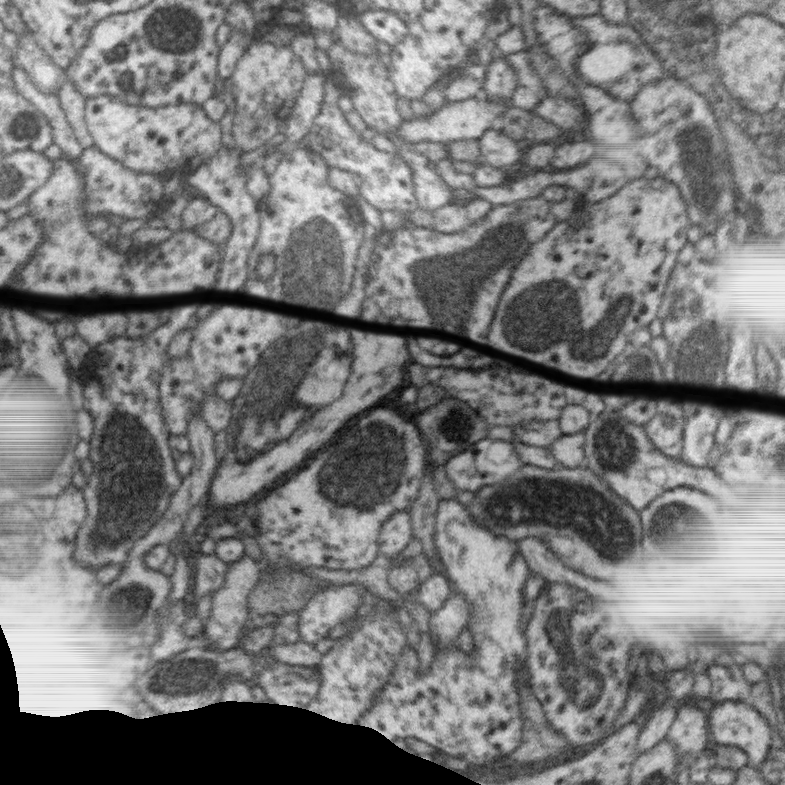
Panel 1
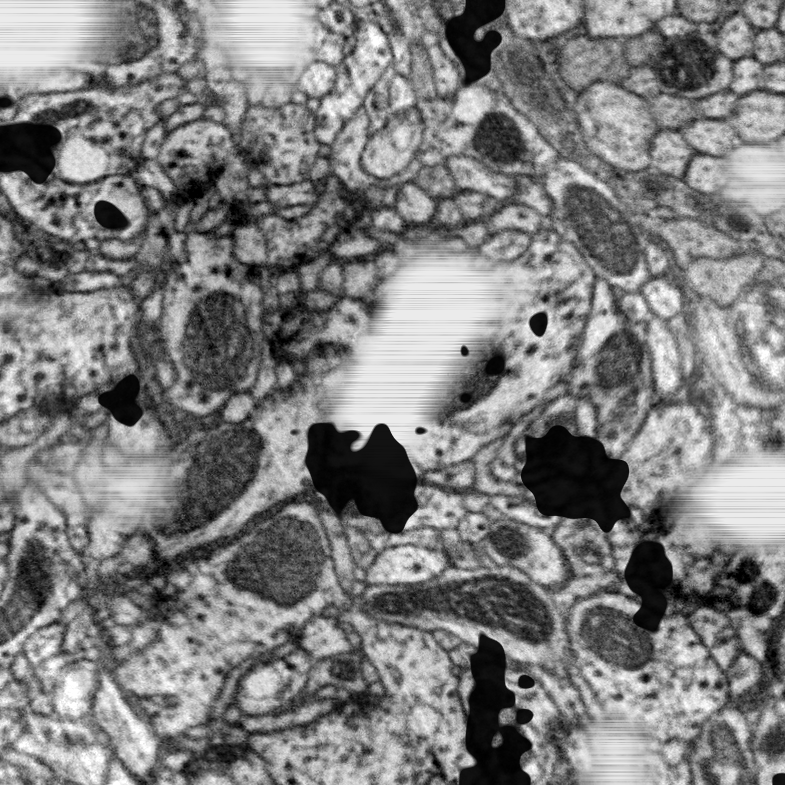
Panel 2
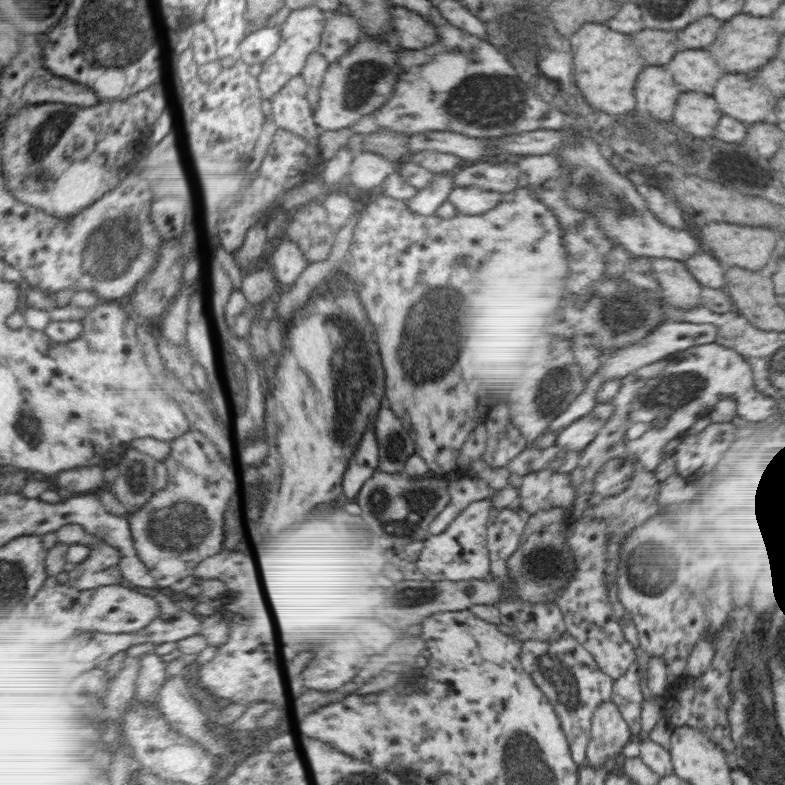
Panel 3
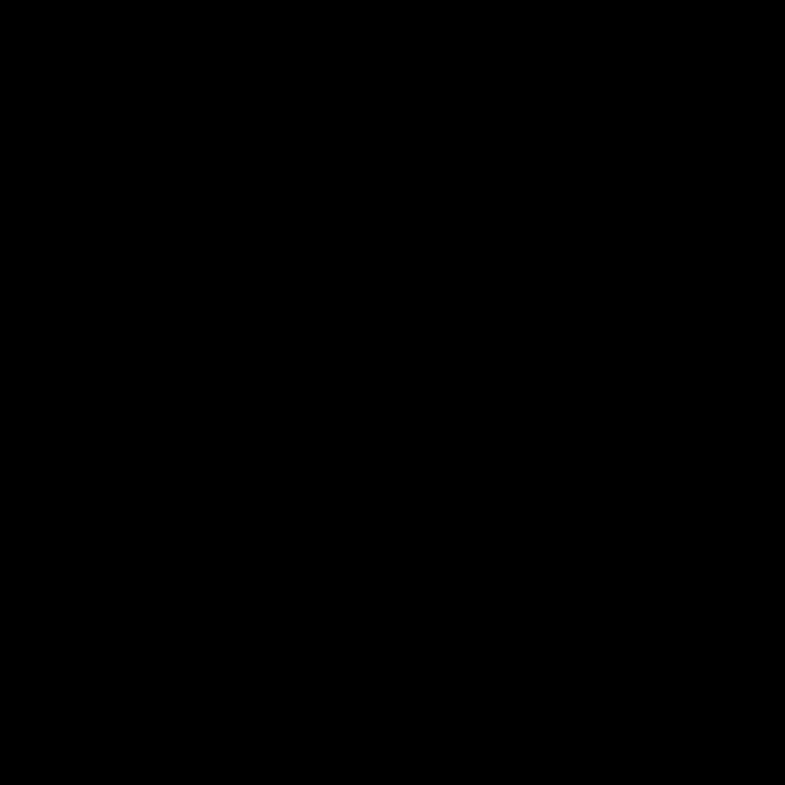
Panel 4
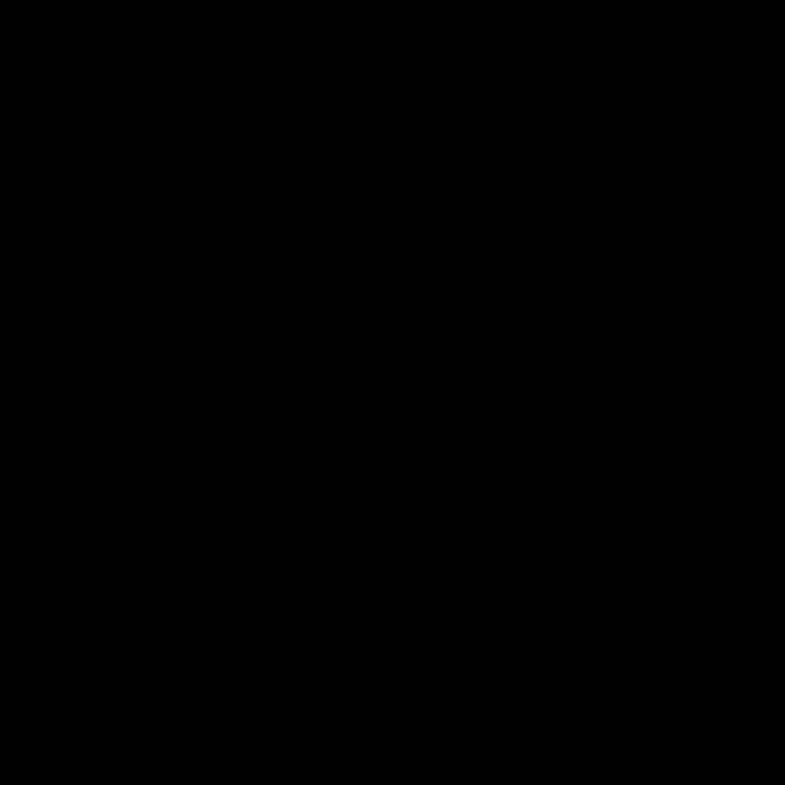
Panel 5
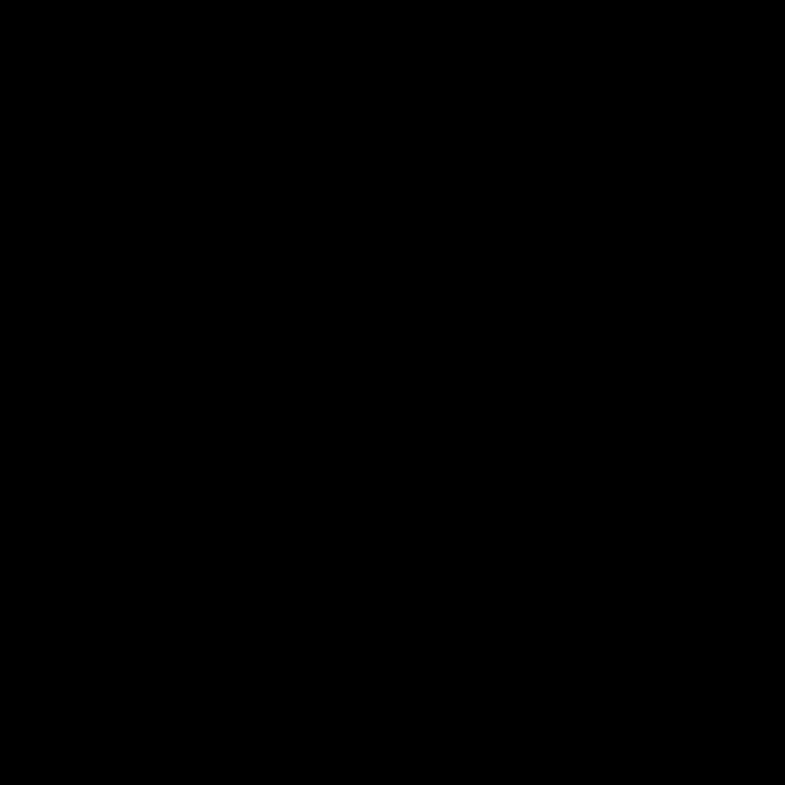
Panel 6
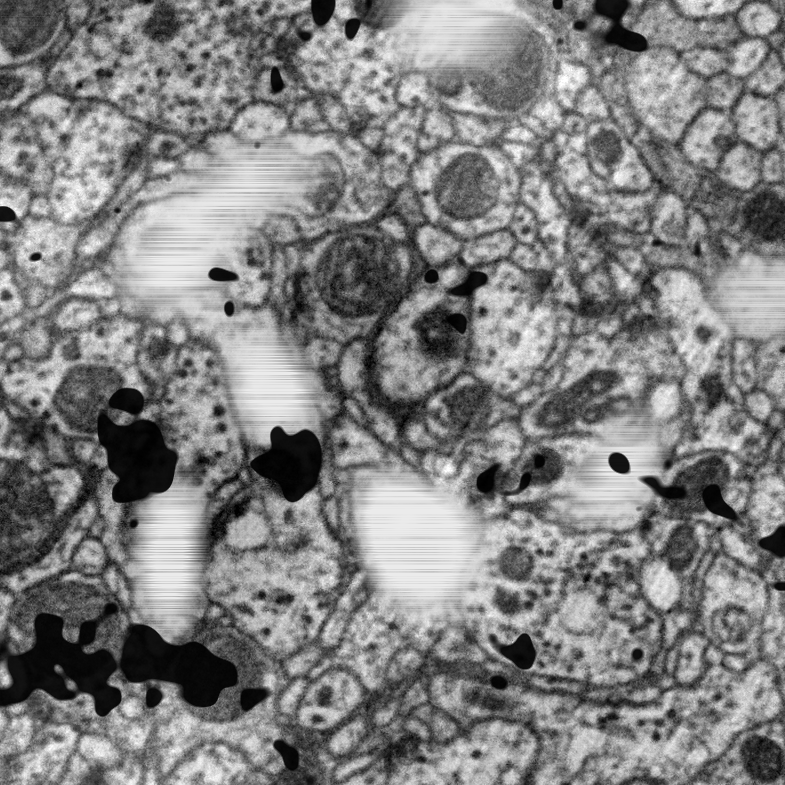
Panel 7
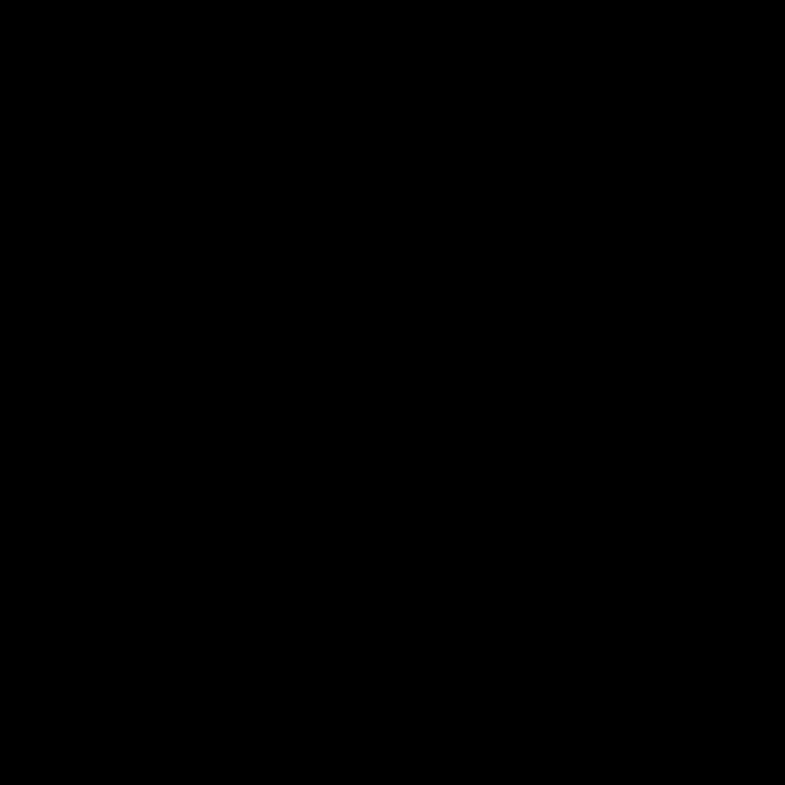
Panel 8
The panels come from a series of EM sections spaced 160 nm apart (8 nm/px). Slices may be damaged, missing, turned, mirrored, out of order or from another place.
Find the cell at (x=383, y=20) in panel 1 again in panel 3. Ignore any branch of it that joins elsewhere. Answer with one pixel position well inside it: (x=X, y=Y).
(x=258, y=47)

